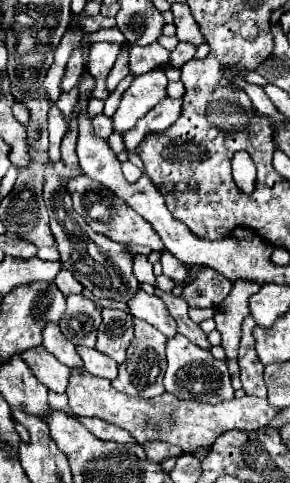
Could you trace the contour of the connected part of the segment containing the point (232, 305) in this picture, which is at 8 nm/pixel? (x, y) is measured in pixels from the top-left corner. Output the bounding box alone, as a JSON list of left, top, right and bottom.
[213,282,261,388]

